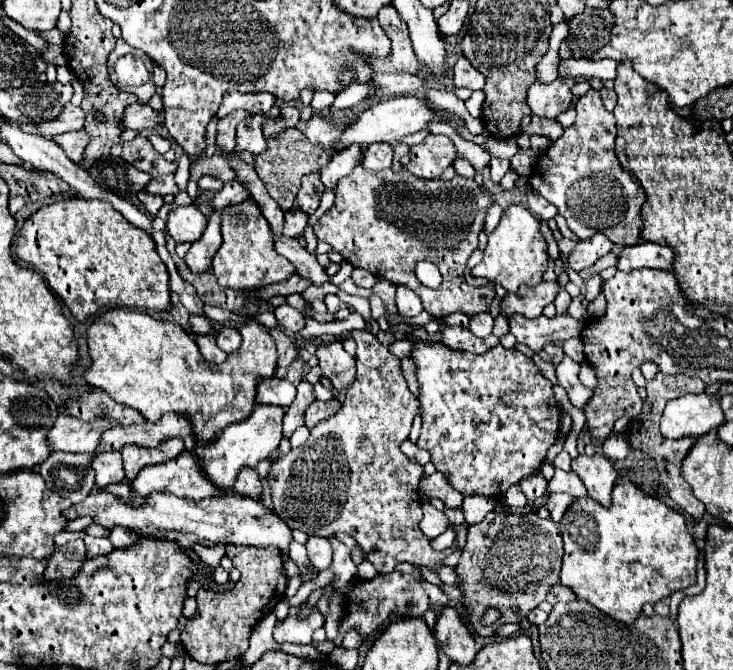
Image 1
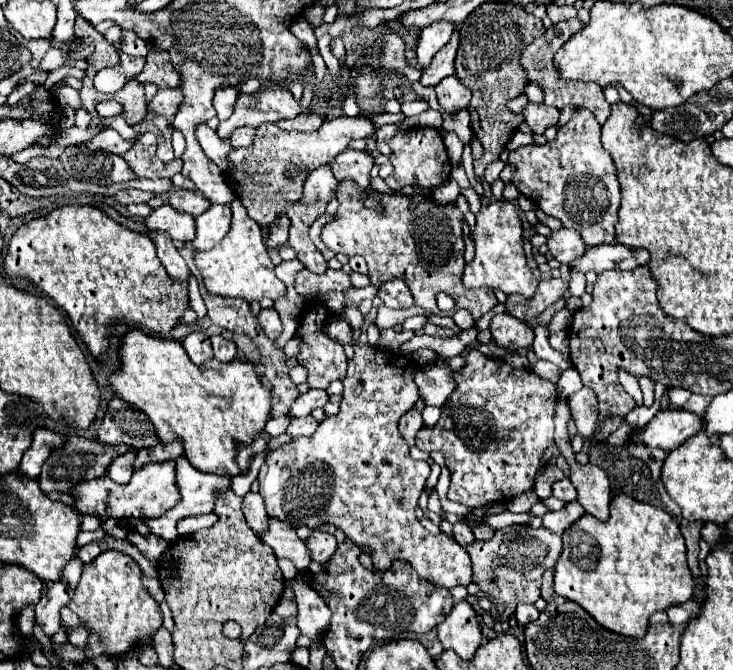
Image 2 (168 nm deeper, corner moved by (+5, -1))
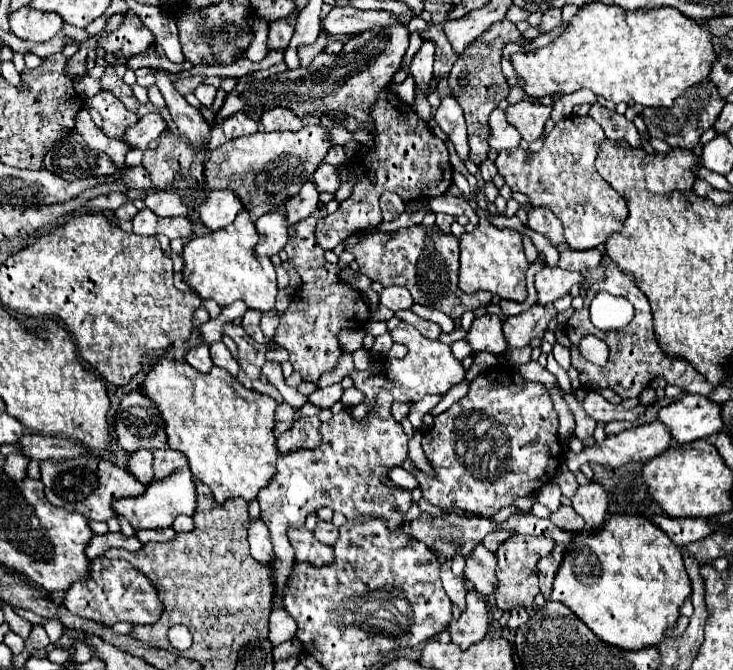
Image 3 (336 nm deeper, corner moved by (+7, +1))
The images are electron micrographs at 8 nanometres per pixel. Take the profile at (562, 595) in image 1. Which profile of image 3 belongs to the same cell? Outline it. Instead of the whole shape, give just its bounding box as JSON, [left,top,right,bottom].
[537,545,565,599]

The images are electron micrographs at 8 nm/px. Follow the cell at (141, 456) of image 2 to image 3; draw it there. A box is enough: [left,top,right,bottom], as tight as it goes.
[153,449,187,481]

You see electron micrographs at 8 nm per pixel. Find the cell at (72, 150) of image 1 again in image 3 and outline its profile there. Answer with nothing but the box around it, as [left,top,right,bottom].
[125,113,167,149]

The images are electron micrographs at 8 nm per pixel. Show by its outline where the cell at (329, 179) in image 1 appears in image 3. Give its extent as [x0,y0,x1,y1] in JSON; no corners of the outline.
[285,181,319,225]

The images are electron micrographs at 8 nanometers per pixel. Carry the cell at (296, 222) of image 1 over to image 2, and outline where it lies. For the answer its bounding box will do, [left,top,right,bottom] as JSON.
[267,215,289,247]

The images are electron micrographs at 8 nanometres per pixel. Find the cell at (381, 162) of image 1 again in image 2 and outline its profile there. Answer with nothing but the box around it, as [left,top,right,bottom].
[331,149,373,187]

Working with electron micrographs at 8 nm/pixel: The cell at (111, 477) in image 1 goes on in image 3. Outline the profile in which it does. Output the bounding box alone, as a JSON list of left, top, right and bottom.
[129,449,155,485]

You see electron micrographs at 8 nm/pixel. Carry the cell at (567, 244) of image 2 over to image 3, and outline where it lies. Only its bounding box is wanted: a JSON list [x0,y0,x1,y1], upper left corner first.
[527,207,565,247]

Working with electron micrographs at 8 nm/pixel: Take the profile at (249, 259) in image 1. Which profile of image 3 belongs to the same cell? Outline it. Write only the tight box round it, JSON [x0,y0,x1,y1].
[183,211,277,313]

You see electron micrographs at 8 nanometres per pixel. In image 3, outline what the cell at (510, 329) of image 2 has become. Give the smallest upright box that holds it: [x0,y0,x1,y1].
[465,315,507,355]

